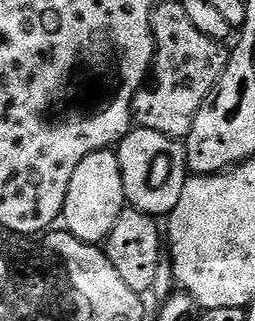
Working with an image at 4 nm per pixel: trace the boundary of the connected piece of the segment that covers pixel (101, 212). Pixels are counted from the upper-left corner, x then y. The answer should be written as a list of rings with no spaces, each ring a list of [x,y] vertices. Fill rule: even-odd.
[[[111,149],[94,151],[85,157],[85,161],[81,161],[81,165],[77,165],[69,181],[61,219],[73,237],[81,237],[81,241],[99,245],[107,240],[113,225],[117,225],[123,216],[126,203],[118,154]]]

